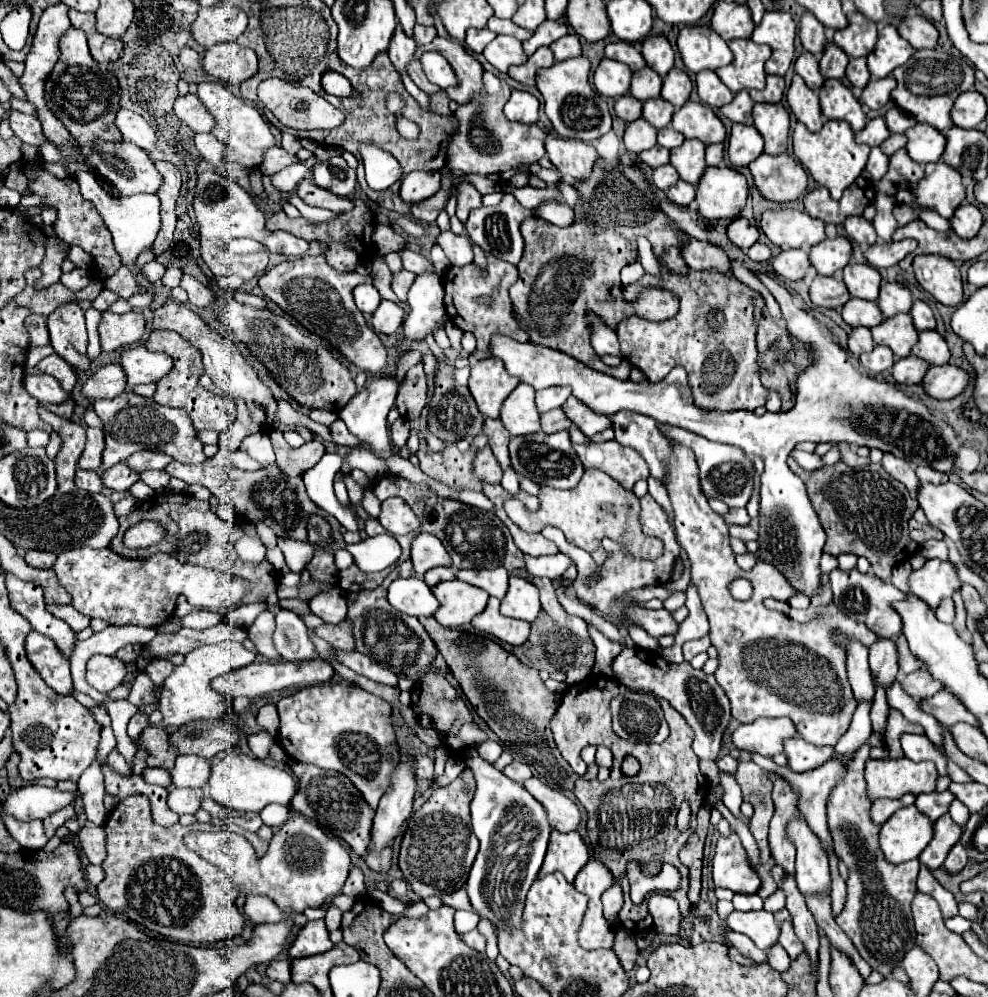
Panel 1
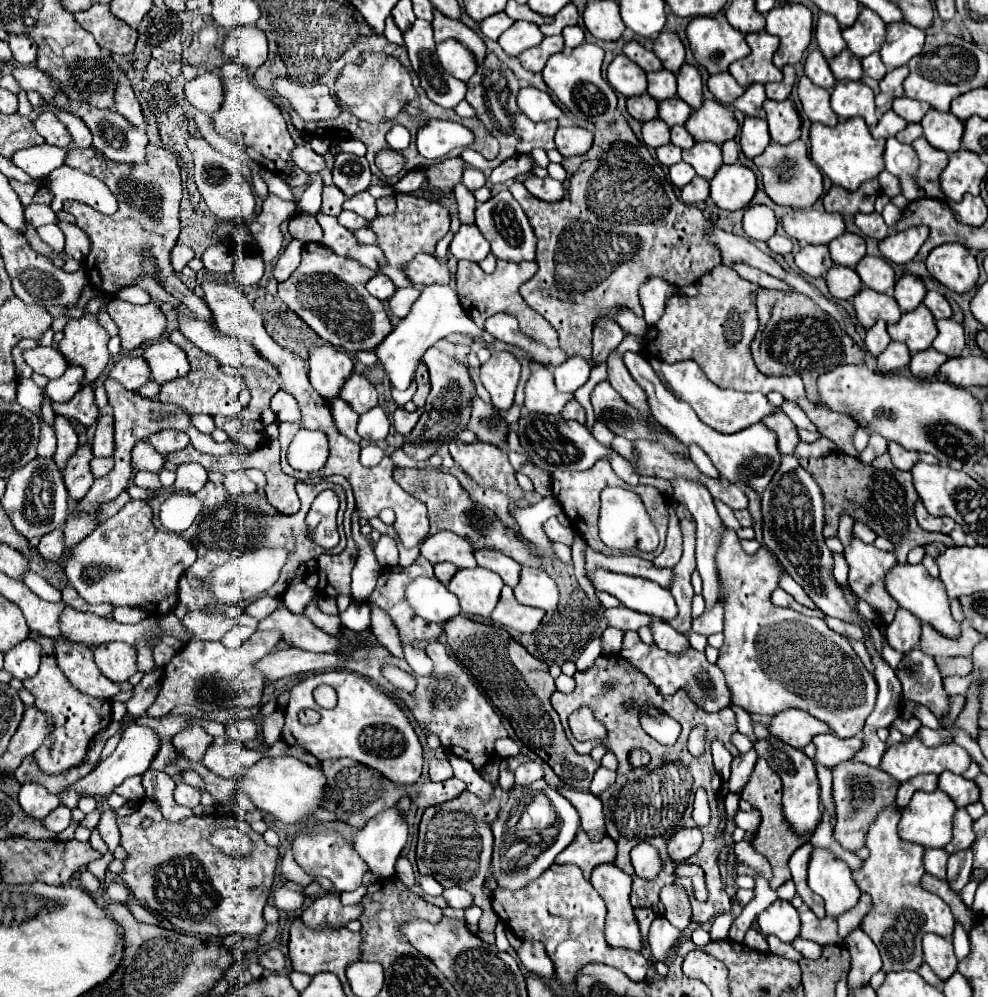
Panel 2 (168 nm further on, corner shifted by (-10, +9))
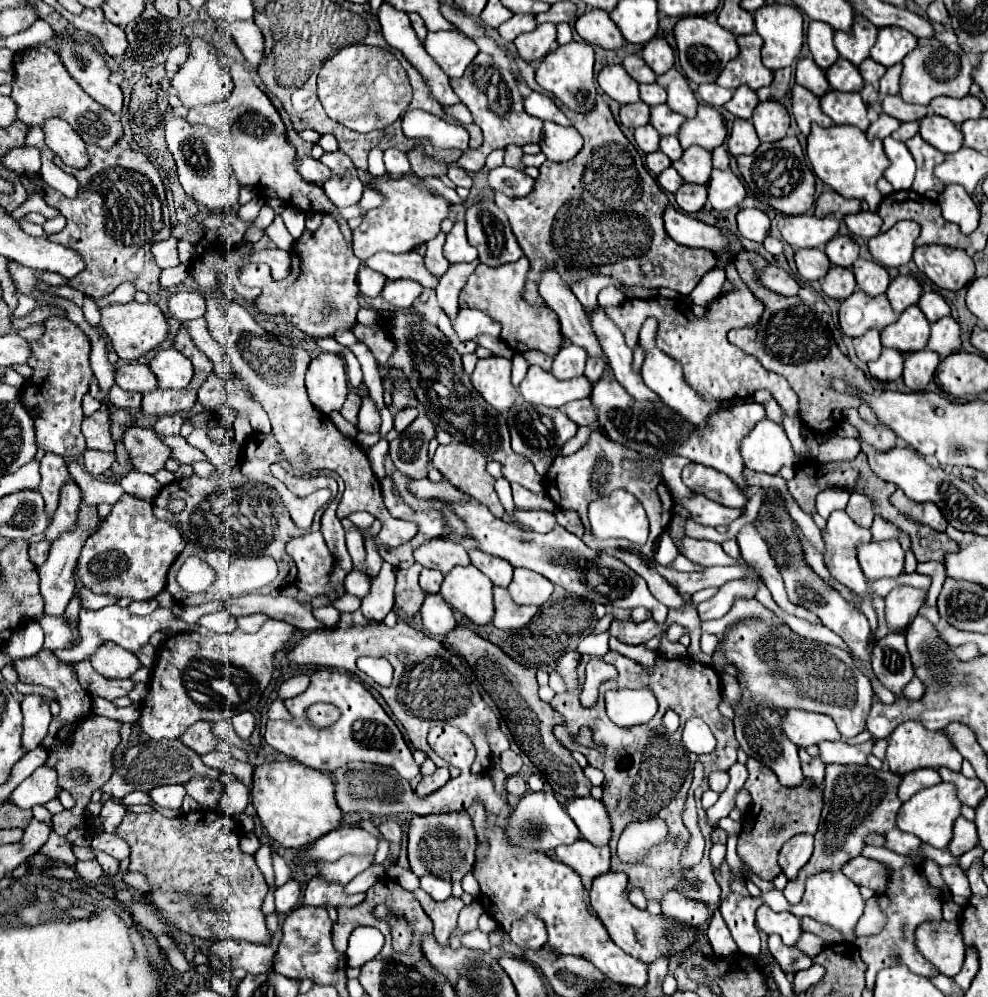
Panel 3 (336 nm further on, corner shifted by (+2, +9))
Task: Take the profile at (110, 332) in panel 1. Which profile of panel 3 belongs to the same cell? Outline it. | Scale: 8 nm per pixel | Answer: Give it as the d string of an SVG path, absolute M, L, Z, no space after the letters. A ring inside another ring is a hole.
M128 302L128 304L106 306L106 308L102 308L100 324L102 324L104 334L110 338L114 352L122 360L136 360L136 358L140 358L142 354L150 352L160 342L164 342L166 334L168 334L166 316L162 314L162 310L156 304L150 304L150 302L146 302L146 304Z

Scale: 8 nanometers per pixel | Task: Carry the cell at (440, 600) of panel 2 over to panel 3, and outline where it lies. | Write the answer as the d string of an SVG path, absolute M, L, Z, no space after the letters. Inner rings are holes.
M426 594L420 614L422 614L422 624L426 632L436 638L444 638L458 624L452 608L444 602L440 594Z

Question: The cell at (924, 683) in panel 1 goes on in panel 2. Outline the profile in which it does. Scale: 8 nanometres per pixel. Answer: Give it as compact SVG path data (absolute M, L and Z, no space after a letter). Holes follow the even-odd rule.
M944 658L944 660L938 660L938 668L940 668L940 674L946 678L946 676L968 676L972 672L972 658Z

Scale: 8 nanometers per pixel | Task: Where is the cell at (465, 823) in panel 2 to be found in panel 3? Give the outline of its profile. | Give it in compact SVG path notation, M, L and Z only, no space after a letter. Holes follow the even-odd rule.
M448 812L434 816L414 816L408 832L408 862L416 876L432 874L448 882L460 882L474 864L476 830L468 812Z

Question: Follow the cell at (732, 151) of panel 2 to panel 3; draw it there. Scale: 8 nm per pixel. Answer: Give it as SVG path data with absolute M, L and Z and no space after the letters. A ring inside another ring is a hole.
M726 146L714 148L712 158L714 158L714 168L720 168L720 170L728 168L728 150L726 150Z

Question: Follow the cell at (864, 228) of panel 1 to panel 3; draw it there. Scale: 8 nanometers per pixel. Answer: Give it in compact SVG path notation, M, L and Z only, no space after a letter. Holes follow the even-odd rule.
M858 212L858 214L850 214L850 216L844 216L844 222L848 226L848 230L854 234L854 236L860 236L864 240L876 236L880 232L880 226L882 226L882 220L876 212Z

